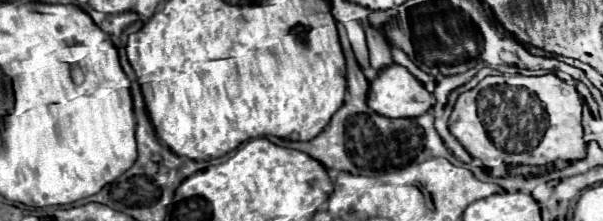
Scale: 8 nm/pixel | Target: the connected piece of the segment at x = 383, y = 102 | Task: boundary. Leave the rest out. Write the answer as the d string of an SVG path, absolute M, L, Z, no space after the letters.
M391 64L371 82L367 104L387 118L415 118L433 108L435 96L405 66Z

